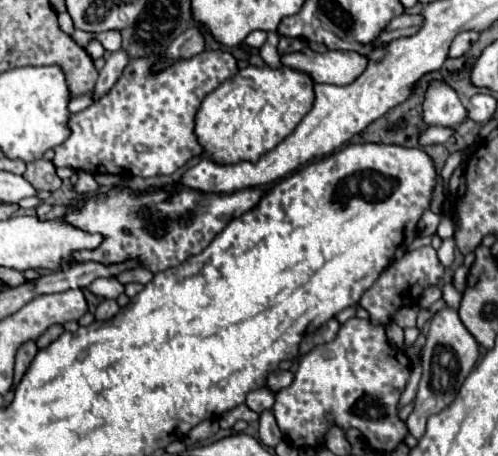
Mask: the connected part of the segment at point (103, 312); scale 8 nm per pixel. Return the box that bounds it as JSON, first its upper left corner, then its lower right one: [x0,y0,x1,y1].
[95,299,119,321]

